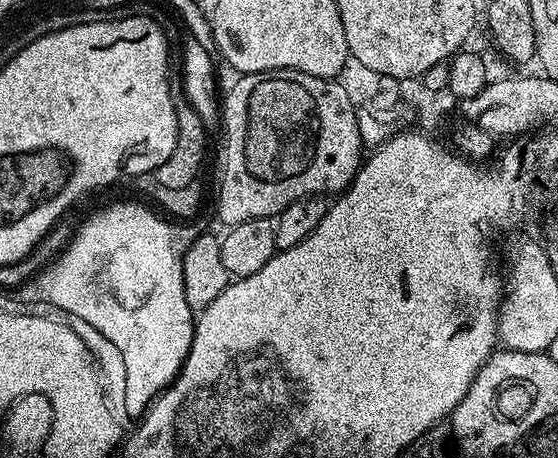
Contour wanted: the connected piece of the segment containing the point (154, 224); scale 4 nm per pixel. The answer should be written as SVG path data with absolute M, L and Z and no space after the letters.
M112 203L94 212L75 228L68 246L52 262L18 287L24 303L46 302L75 317L88 319L88 323L100 327L120 347L127 362L128 409L135 417L143 416L152 406L152 400L180 374L192 348L194 330L194 313L186 305L186 285L182 285L180 251L186 251L184 247L190 249L188 239L196 238L192 231L168 231L169 220L148 207L140 203Z

